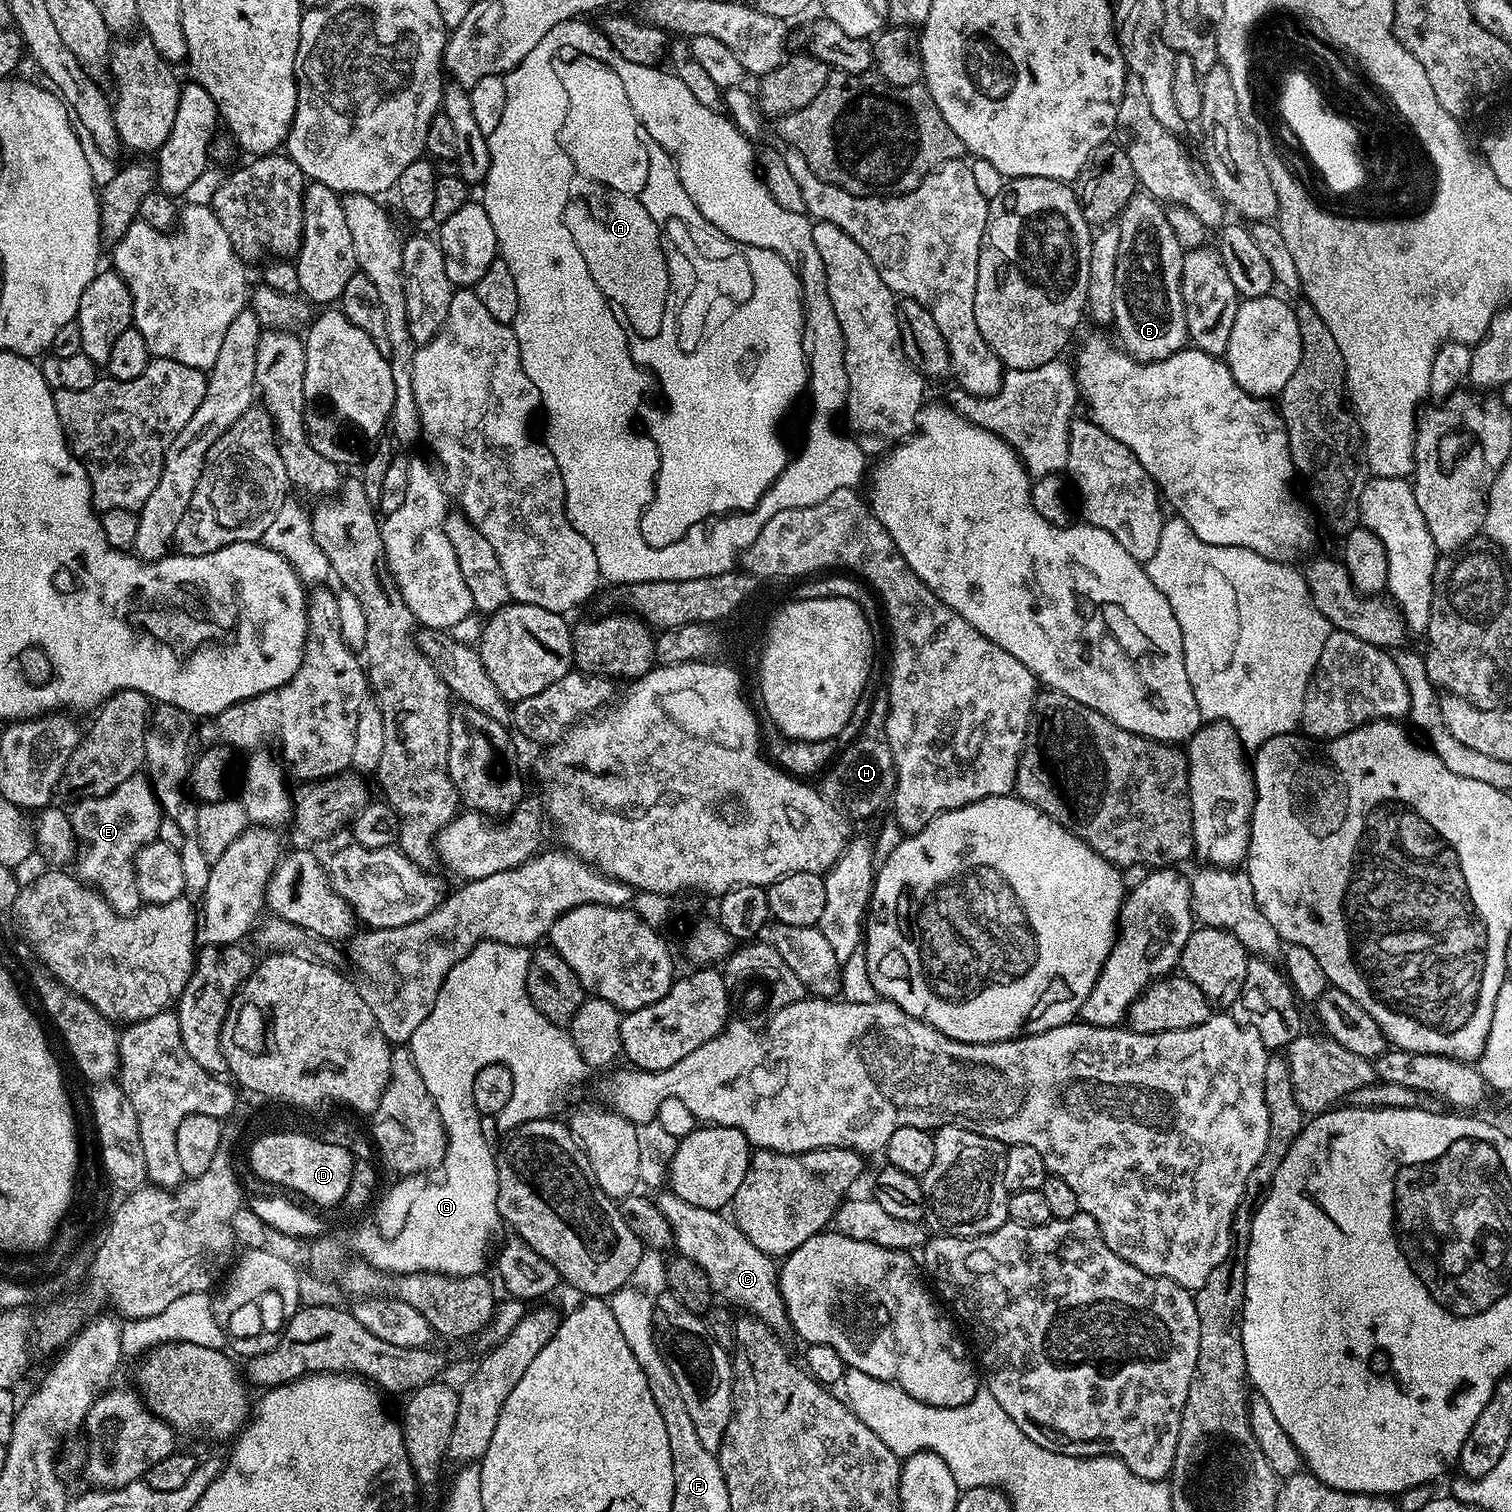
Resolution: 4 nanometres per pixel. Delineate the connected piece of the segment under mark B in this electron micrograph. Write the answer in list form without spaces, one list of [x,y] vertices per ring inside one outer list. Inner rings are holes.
[[[1132,196],[1120,211],[1118,223],[1122,242],[1118,242],[1112,324],[1129,356],[1145,362],[1165,360],[1189,343],[1180,289],[1185,249],[1180,247],[1174,230],[1170,230],[1165,205],[1154,196]]]

